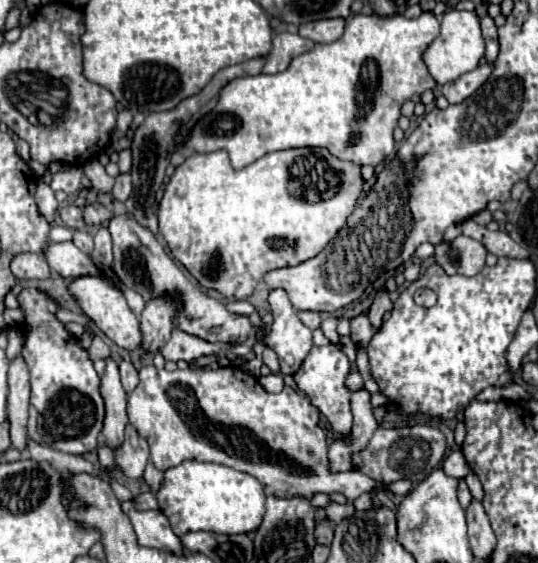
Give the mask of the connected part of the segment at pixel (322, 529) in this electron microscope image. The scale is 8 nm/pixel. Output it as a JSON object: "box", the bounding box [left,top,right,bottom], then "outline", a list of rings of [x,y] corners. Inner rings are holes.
{"box":[316,520,334,546],"outline":[[[324,520],[316,524],[316,542],[322,546],[330,546],[334,538],[334,524],[330,520]]]}

